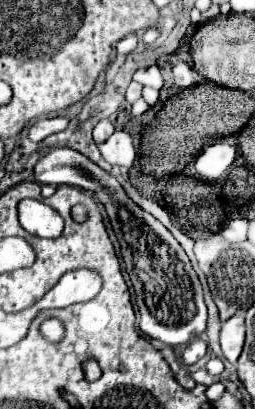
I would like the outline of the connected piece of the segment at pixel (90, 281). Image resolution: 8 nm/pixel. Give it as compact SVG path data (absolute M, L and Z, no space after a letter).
M75 270L65 274L41 300L43 308L63 308L75 302L85 302L97 296L101 278L93 270Z

